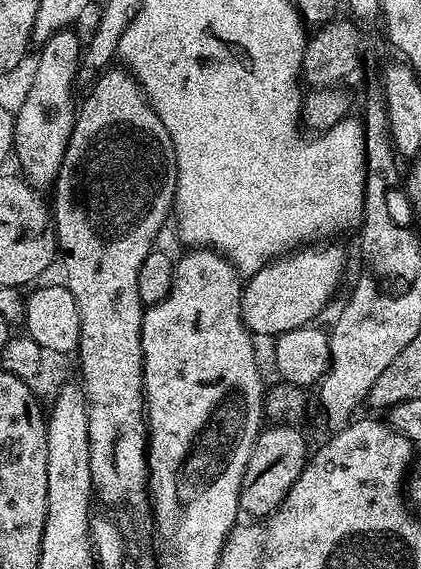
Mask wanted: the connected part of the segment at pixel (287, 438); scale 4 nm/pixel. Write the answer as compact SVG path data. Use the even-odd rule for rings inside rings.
M268 425L260 432L250 453L240 486L240 509L248 517L267 517L277 511L288 496L294 481L300 479L310 458L310 446L296 425ZM272 426L272 427L268 427Z

